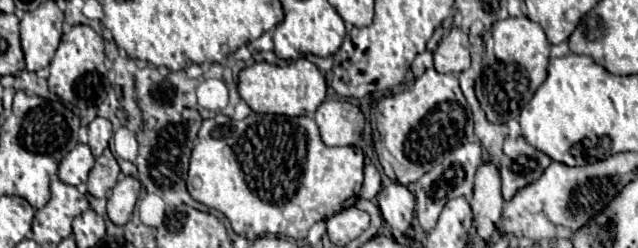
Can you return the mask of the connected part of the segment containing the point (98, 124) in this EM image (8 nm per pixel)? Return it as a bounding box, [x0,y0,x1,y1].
[88,117,112,157]

